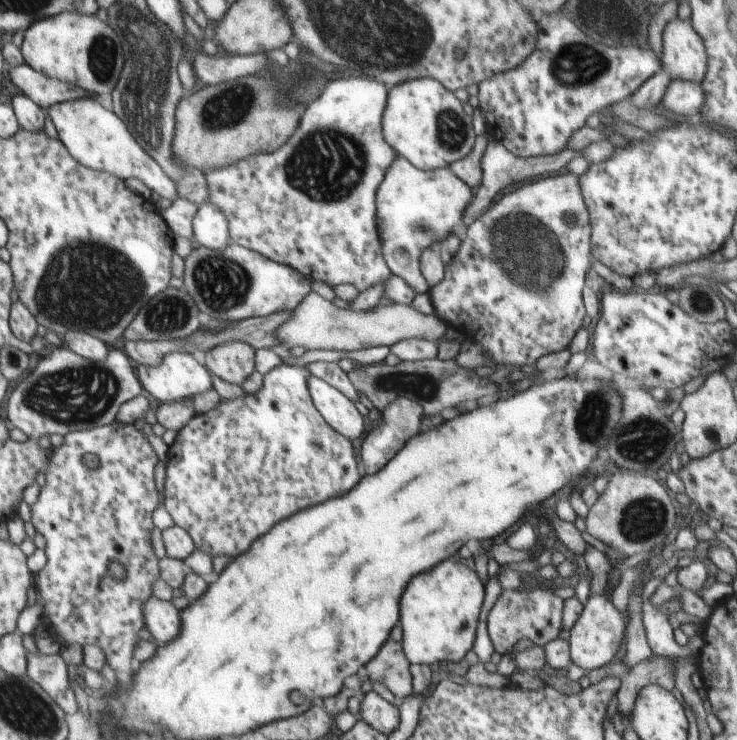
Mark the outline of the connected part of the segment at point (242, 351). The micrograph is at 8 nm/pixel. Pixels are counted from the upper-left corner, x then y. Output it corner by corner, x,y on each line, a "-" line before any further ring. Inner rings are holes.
244,341
220,343
205,354
205,367
218,378
241,386
255,371
255,351

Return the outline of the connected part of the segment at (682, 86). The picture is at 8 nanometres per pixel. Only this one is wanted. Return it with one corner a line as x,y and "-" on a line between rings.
672,79
662,95
660,106
680,116
698,117
704,101
701,83

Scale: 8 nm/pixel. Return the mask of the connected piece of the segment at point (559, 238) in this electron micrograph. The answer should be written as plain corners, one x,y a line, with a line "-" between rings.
574,173
558,174
558,176
548,176
542,180
536,180
534,184
520,186
512,190
510,194
502,196
494,206
490,206
486,213
472,223
466,230
466,238
462,238
459,251
449,265
445,266
445,275
442,282
435,287
429,288
428,293
435,308
435,314
441,318
448,326
454,326
464,333
468,341
478,345
484,352
488,353
498,364
512,364
514,366
524,366
535,364
541,356
546,356
551,352
558,352
569,348
572,338
580,327
583,326
583,318
587,312
583,301
584,282
586,274
591,269
591,224
589,212
581,191
579,176

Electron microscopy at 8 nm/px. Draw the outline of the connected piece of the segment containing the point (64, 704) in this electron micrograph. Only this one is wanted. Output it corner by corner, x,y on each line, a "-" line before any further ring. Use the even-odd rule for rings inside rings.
28,653
28,663
28,678
39,684
44,692
52,697
52,700
62,708
65,716
76,714
79,707
68,681
67,664
60,653

